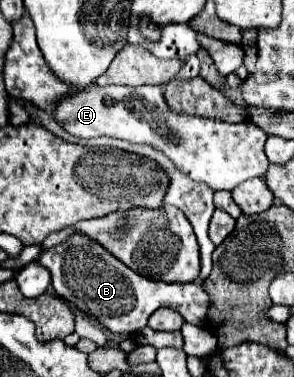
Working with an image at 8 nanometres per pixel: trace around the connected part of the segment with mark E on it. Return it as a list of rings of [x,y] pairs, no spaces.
[[[139,85],[139,87],[89,87],[81,93],[65,95],[53,115],[57,123],[75,137],[115,137],[129,143],[149,145],[169,157],[181,173],[193,181],[209,185],[213,191],[233,191],[247,179],[263,177],[269,159],[265,155],[267,133],[253,121],[229,123],[213,117],[189,117],[189,113],[173,113],[165,105],[161,87]]]

